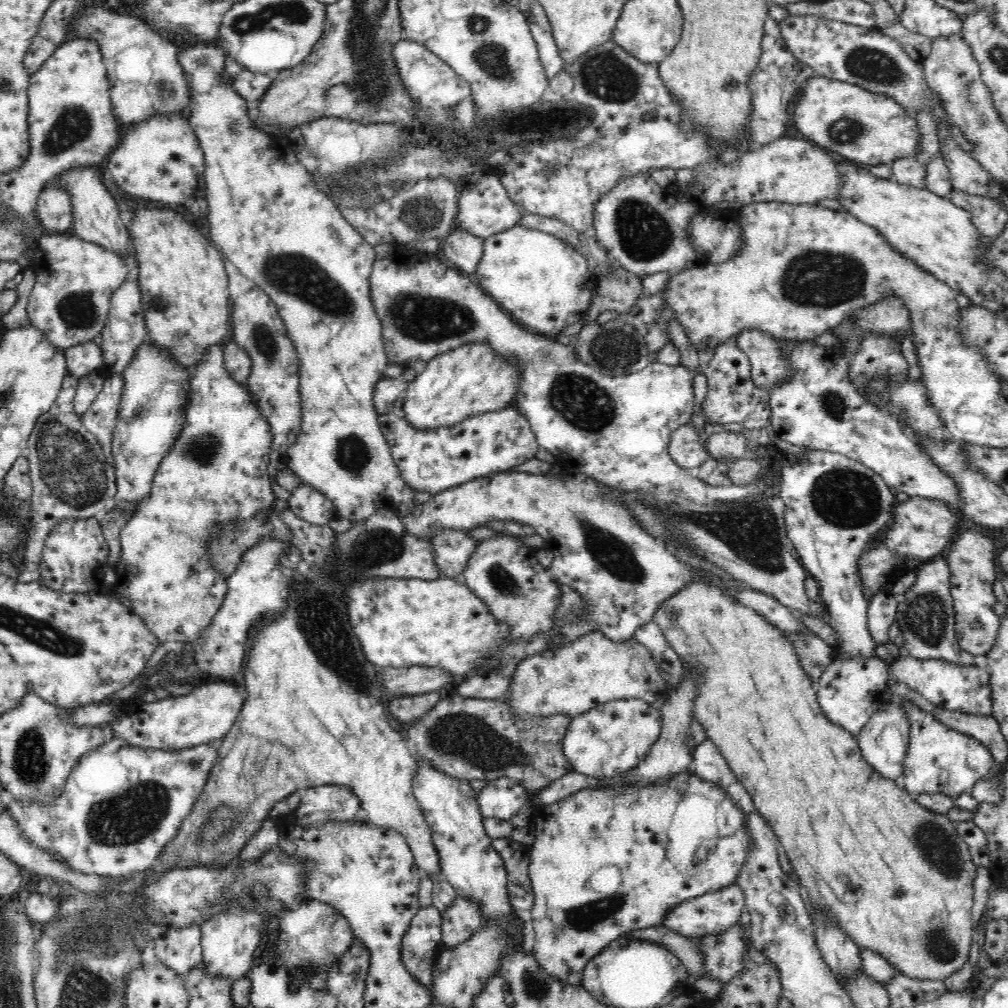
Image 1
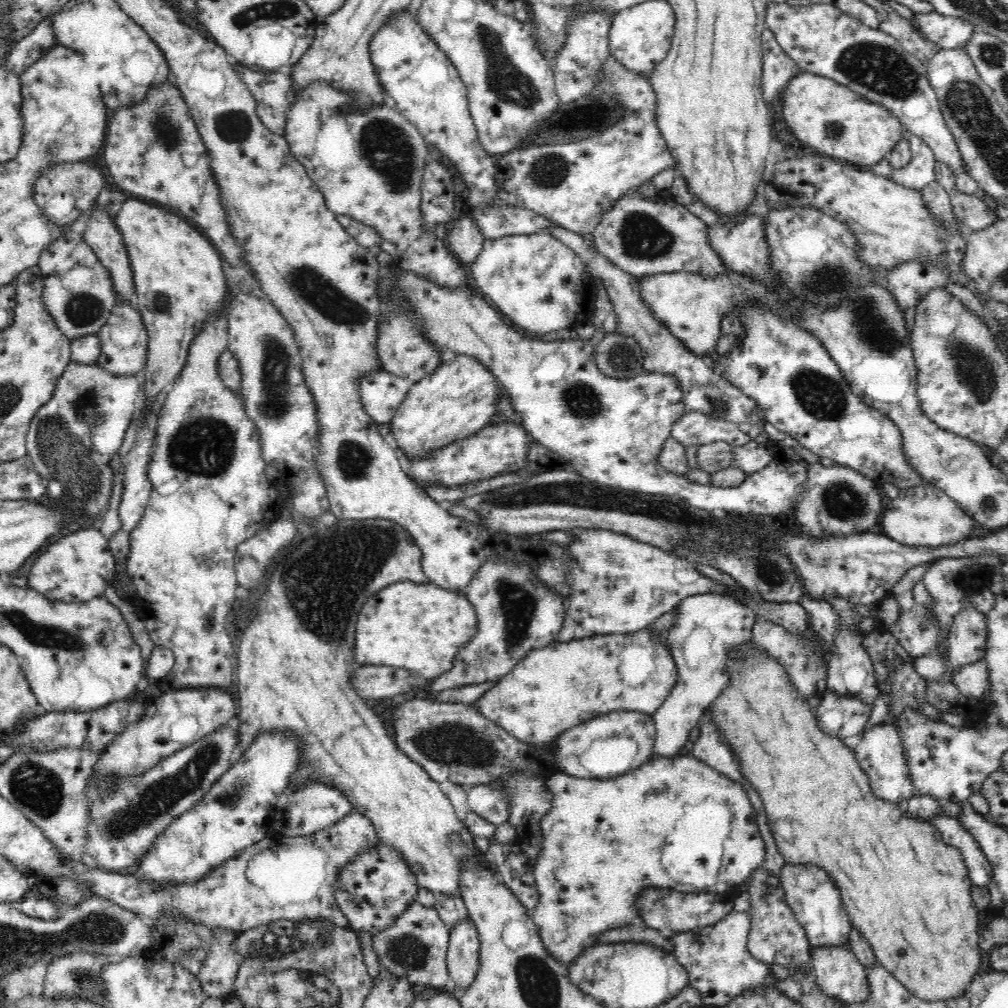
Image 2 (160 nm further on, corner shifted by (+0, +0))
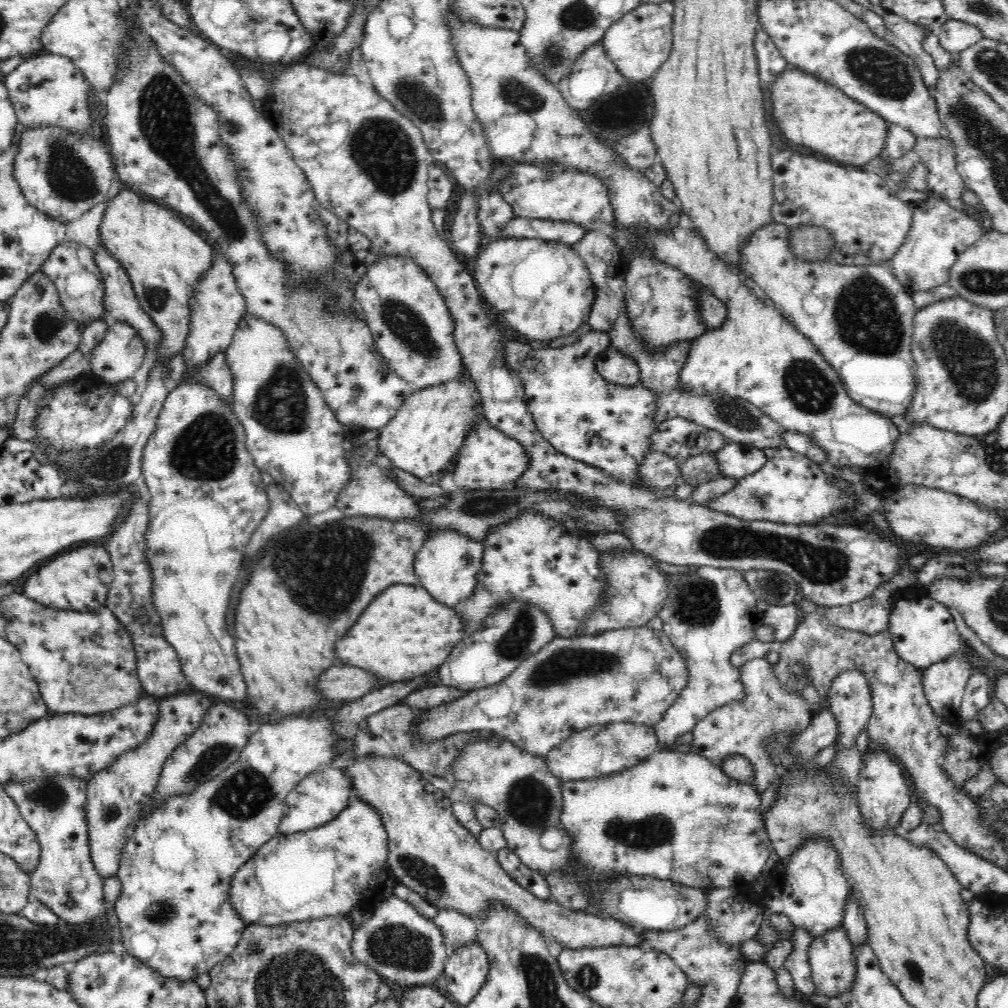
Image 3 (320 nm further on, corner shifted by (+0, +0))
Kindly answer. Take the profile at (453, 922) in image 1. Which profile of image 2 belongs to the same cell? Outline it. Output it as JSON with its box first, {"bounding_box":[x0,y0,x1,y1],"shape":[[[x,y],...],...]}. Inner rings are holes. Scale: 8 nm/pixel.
{"bounding_box":[447,916,480,994],"shape":[[[470,916],[450,932],[447,950],[448,989],[454,994],[462,994],[473,984],[480,968],[480,948],[478,930]]]}

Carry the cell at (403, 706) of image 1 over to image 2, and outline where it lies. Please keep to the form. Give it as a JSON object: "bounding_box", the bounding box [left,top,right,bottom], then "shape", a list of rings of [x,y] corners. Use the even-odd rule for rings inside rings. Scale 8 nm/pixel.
{"bounding_box":[429,553,567,695],"shape":[[[497,553],[486,558],[486,562],[478,568],[465,594],[476,608],[478,630],[470,642],[458,650],[452,670],[432,680],[429,695],[468,684],[497,683],[530,652],[556,641],[567,611],[567,601],[563,596],[533,578],[530,566],[516,564],[513,560],[497,556]]]}

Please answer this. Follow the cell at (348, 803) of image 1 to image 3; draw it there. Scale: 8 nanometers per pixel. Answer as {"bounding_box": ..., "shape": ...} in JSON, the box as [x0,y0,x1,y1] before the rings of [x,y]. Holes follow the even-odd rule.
{"bounding_box":[278,764,352,835],"shape":[[[331,764],[311,772],[296,785],[292,792],[287,794],[283,818],[278,826],[278,832],[289,835],[295,832],[309,831],[330,822],[347,807],[352,791],[351,787],[352,783],[346,777],[346,771],[334,768]]]}

